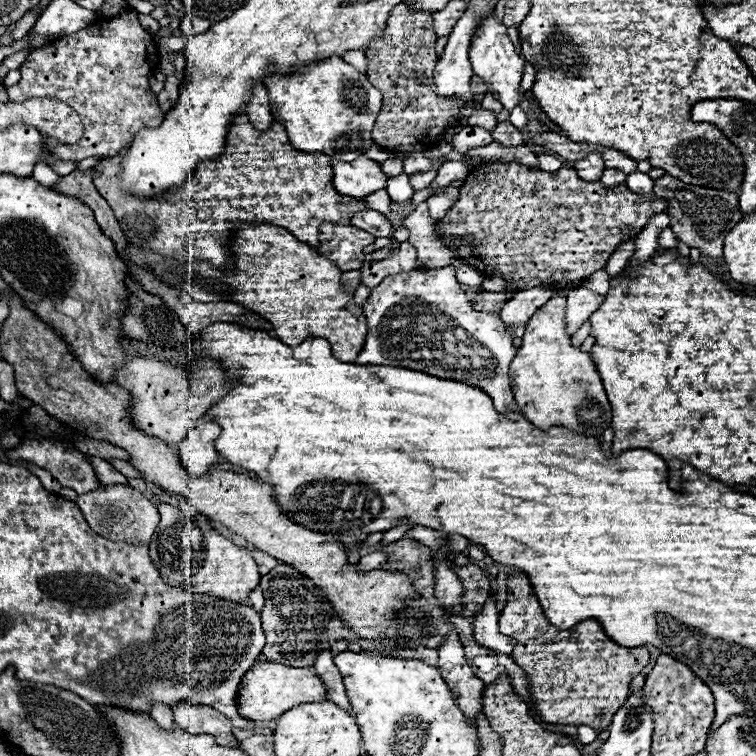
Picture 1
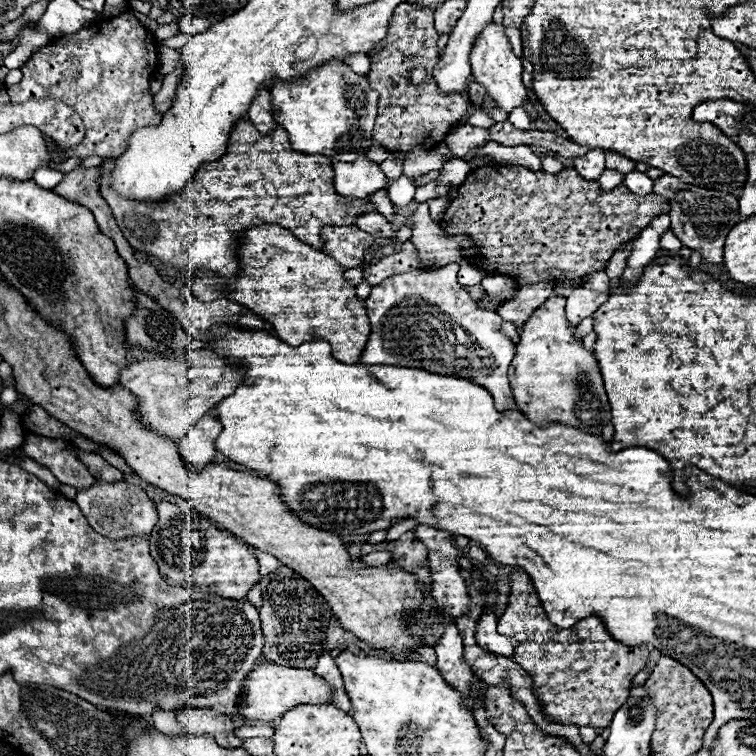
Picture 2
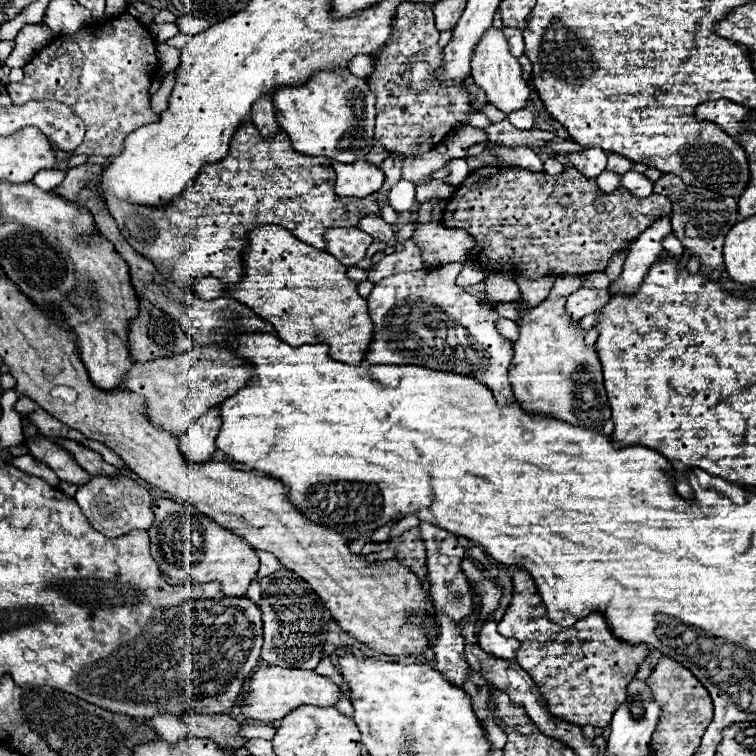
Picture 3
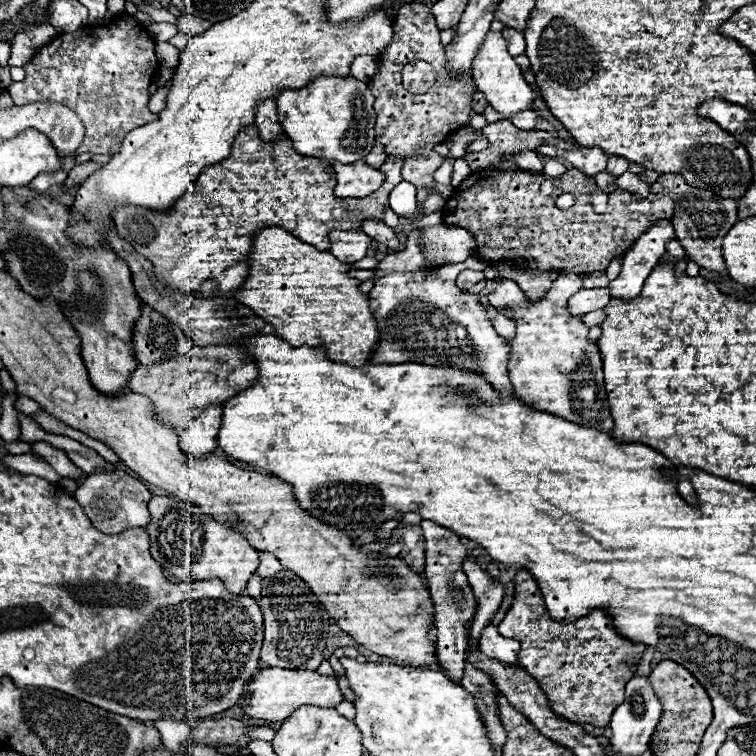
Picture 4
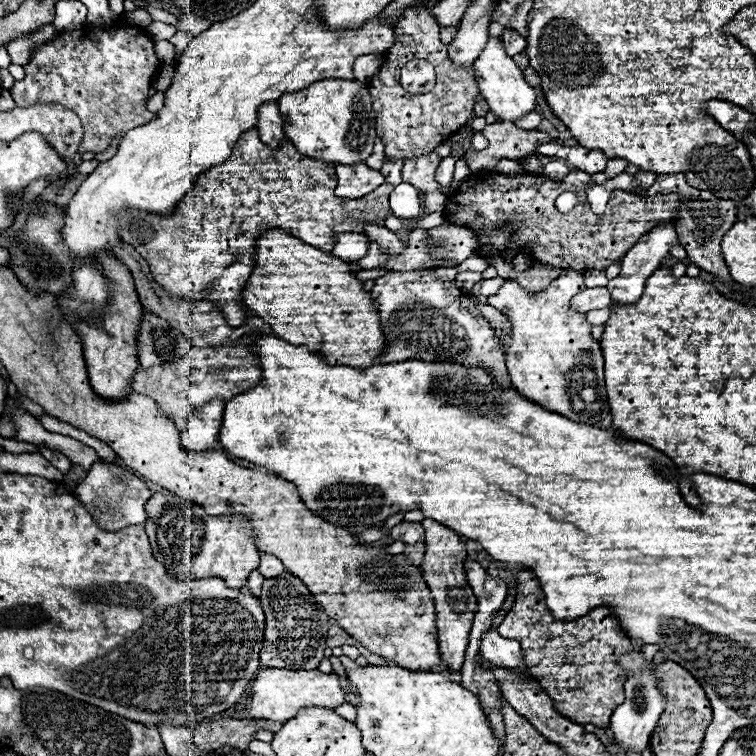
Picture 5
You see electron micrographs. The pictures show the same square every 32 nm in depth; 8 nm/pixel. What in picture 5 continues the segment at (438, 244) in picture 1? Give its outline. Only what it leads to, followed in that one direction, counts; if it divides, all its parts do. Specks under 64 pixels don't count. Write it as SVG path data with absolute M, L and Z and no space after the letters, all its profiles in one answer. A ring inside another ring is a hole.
M446 223L439 227L430 228L430 230L426 230L426 234L428 234L428 244L432 246L430 254L438 260L444 258L444 260L462 262L478 246L476 235L472 231L455 224ZM438 242L444 248L444 252L436 254L436 244Z

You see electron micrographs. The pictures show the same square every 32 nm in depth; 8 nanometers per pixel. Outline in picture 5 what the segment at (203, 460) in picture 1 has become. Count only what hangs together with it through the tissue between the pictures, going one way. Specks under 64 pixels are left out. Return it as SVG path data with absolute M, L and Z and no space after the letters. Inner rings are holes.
M212 400L198 408L188 426L180 433L180 444L186 448L186 452L206 452L216 448L218 430L222 426L222 412L222 400Z

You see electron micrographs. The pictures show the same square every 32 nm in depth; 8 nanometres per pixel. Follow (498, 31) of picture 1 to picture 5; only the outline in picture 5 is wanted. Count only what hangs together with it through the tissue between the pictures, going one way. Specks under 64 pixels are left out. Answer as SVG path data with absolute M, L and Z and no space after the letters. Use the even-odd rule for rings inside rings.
M488 36L488 42L486 42L482 54L474 60L474 74L476 74L476 82L478 82L478 88L480 88L482 96L486 98L490 110L500 118L500 122L514 122L522 114L534 110L536 90L530 84L526 84L526 80L522 76L522 70L506 54L502 38Z

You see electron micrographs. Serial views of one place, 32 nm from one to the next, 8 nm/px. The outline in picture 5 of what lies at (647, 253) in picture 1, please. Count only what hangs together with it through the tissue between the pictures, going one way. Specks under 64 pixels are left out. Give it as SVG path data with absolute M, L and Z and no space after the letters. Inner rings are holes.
M658 224L658 228L652 228L652 232L646 232L646 236L642 236L642 240L638 240L638 244L634 244L634 248L630 248L630 252L626 252L626 256L622 260L620 276L610 280L608 290L612 294L612 300L616 304L632 304L632 302L636 302L642 296L642 290L644 290L644 284L646 284L648 276L668 256L670 244L676 244L676 242L678 242L678 236L676 236L672 224Z

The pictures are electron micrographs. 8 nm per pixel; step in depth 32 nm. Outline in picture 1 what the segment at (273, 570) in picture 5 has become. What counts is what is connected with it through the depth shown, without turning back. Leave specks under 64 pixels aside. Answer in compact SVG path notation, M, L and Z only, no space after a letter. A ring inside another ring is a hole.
M256 550L256 552L252 552L252 558L256 560L258 570L260 570L260 574L262 574L262 576L264 576L266 572L270 572L270 568L276 568L276 558L272 558L272 556L270 556L270 554L266 554L266 552Z

